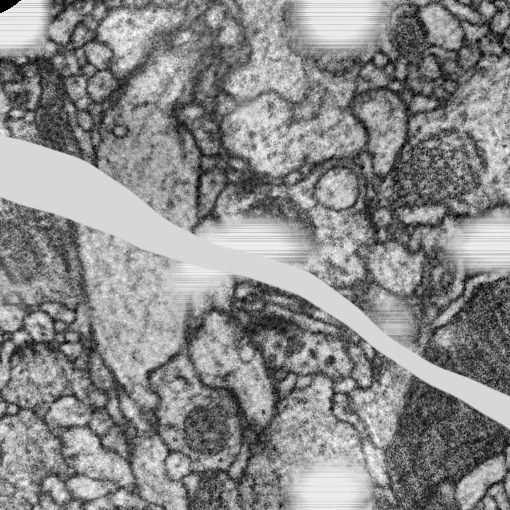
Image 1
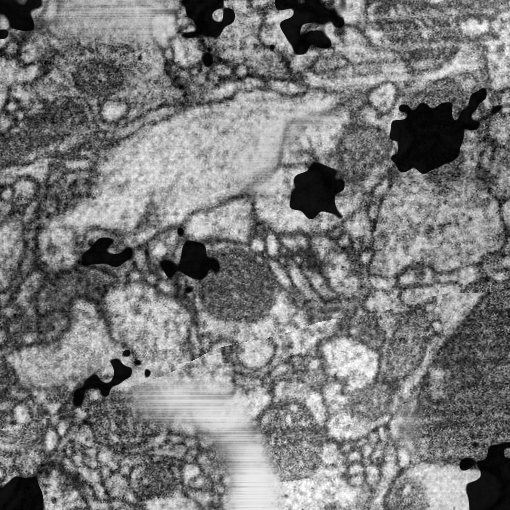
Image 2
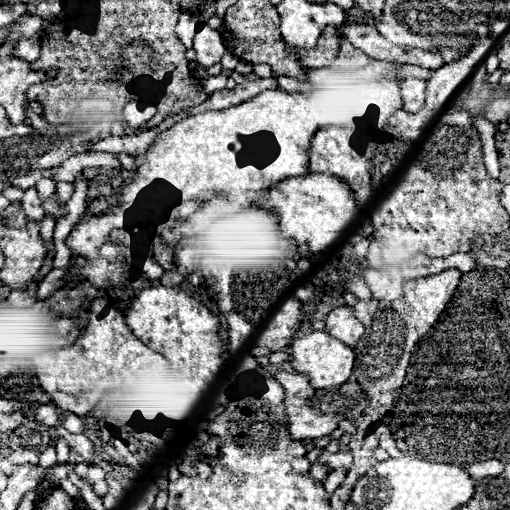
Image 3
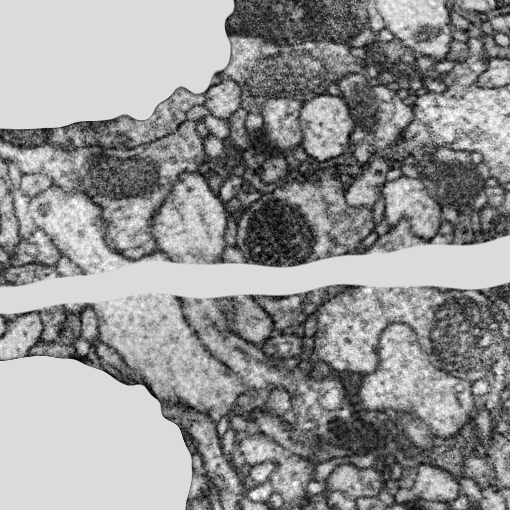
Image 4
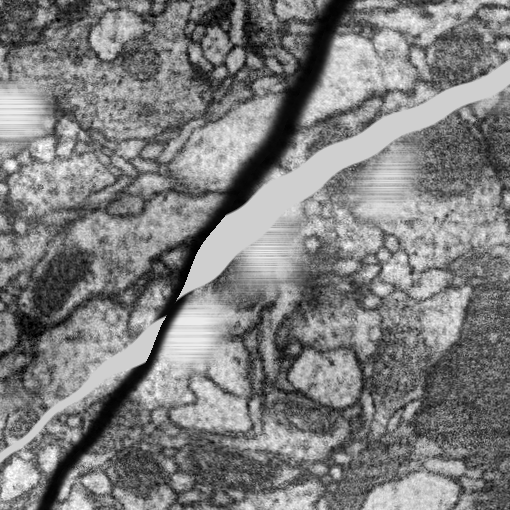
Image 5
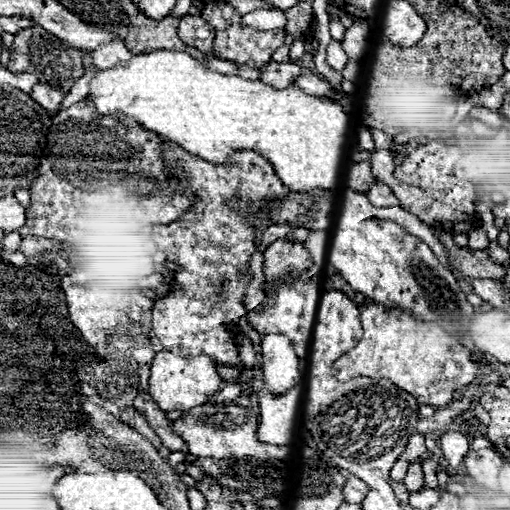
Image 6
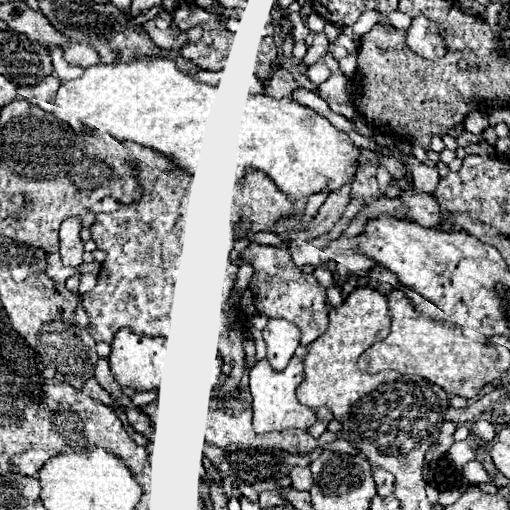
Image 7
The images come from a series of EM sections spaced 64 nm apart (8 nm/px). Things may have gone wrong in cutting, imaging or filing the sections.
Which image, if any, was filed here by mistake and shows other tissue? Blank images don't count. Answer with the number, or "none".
none

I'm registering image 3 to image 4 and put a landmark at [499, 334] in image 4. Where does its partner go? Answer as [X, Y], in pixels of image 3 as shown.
[123, 467]

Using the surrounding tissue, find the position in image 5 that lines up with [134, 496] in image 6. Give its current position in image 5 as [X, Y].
[378, 501]

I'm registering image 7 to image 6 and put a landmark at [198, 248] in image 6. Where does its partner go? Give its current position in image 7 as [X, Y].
[128, 239]

